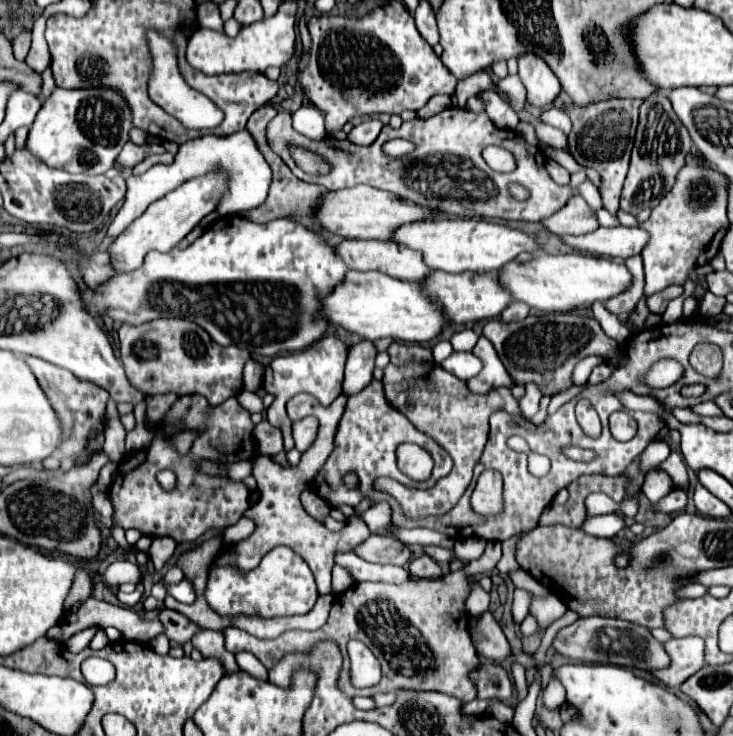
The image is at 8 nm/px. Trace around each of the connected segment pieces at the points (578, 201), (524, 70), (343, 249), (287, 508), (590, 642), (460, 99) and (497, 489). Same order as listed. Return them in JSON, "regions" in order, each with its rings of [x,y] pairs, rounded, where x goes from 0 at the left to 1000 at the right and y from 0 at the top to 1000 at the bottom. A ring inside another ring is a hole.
{"regions":[[[[783,262],[764,287],[739,298],[737,303],[750,317],[759,317],[759,319],[772,319],[772,317],[797,319],[797,317],[816,311],[816,300],[810,295],[810,287],[802,281],[802,276],[789,262]]],[[[729,72],[707,77],[707,102],[720,124],[720,140],[734,148],[748,145],[767,121],[756,96]]],[[[469,325],[464,333],[458,333],[458,344],[472,357],[472,363],[480,368],[518,368],[518,371],[527,371],[548,382],[570,382],[581,376],[581,371],[587,371],[587,365],[576,357],[576,349],[568,341],[559,341],[557,336],[548,336],[535,327]]],[[[409,534],[401,542],[396,542],[393,548],[393,564],[396,569],[412,569],[417,564],[428,564],[437,572],[434,580],[434,591],[426,602],[426,607],[420,613],[412,615],[412,624],[404,635],[382,635],[379,629],[374,629],[371,624],[366,624],[363,618],[355,618],[347,624],[347,648],[352,654],[352,667],[355,667],[355,678],[333,697],[336,705],[347,708],[349,719],[341,730],[317,738],[314,746],[297,751],[295,757],[295,768],[317,768],[330,779],[344,776],[355,760],[377,740],[390,740],[396,743],[401,751],[407,751],[426,773],[428,784],[431,784],[431,795],[434,795],[435,808],[452,806],[453,798],[453,770],[456,770],[456,754],[461,749],[483,749],[491,738],[499,735],[499,730],[505,727],[499,711],[494,708],[491,700],[480,700],[475,705],[475,711],[464,719],[464,721],[447,721],[442,713],[437,713],[434,708],[423,705],[423,700],[417,700],[417,694],[412,694],[409,678],[407,673],[415,666],[423,663],[423,656],[428,651],[428,645],[434,643],[434,635],[439,635],[439,629],[445,626],[445,621],[450,618],[453,607],[456,607],[456,586],[461,580],[461,572],[469,561],[475,537],[464,534],[453,550],[442,553],[434,548],[434,542],[428,542],[420,534]]],[[[794,838],[786,846],[767,852],[753,879],[783,898],[794,901],[832,901],[846,906],[868,906],[868,909],[889,909],[889,906],[909,906],[911,890],[903,885],[903,874],[898,874],[892,865],[887,865],[884,855],[876,849],[865,849],[859,844],[838,841],[838,838]]],[[[652,96],[652,99],[644,99],[644,102],[636,105],[636,107],[628,107],[625,121],[622,121],[622,129],[617,132],[617,143],[619,143],[619,145],[633,145],[638,132],[644,132],[644,129],[649,129],[652,124],[660,124],[660,121],[663,121],[663,124],[677,124],[677,126],[682,126],[679,118],[677,118],[677,113],[671,110],[668,99],[663,99],[663,96]]],[[[660,640],[644,670],[643,688],[658,700],[678,698],[686,689],[686,651],[681,641]]]]}

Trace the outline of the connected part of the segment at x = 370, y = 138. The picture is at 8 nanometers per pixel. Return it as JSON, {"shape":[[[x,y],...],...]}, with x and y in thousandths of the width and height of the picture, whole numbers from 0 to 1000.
{"shape":[[[497,162],[494,167],[488,167],[477,181],[475,181],[475,189],[486,197],[505,197],[513,192],[518,175],[521,175],[521,164],[516,162]]]}

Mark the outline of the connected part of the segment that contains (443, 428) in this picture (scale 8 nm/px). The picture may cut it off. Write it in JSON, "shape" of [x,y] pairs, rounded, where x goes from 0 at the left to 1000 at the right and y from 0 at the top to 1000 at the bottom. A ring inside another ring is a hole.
{"shape":[[[535,493],[524,501],[524,534],[532,550],[543,558],[548,558],[565,580],[584,588],[589,596],[598,599],[600,607],[606,607],[619,626],[617,640],[603,648],[592,662],[587,664],[562,664],[551,662],[548,656],[538,651],[516,651],[513,662],[540,675],[548,686],[548,692],[559,702],[570,700],[600,700],[608,697],[644,654],[644,637],[652,629],[658,610],[666,598],[666,567],[674,558],[693,558],[696,564],[712,564],[707,553],[707,542],[696,534],[693,526],[679,526],[660,537],[647,537],[638,531],[636,518],[628,518],[617,507],[603,504],[600,496],[592,493],[557,493],[554,499],[538,499]]]}

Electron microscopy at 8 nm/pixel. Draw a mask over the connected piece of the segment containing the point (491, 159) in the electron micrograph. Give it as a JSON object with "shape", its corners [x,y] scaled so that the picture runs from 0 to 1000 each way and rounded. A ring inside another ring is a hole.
{"shape":[[[677,197],[660,200],[660,202],[658,202],[658,213],[660,213],[660,219],[663,219],[674,232],[693,235],[693,232],[701,232],[701,227],[704,227],[701,211],[698,211],[696,205],[685,202],[685,200],[677,200]]]}

